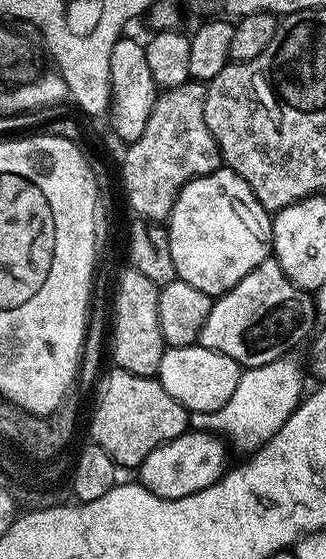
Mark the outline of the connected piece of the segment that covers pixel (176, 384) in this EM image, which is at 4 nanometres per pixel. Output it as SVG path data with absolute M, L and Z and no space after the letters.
M197 343L183 348L167 348L160 358L156 379L162 383L164 390L168 390L168 394L172 394L172 398L176 398L176 402L185 406L187 413L215 412L228 402L228 398L232 398L243 371L242 365L228 358L228 354L208 350Z

